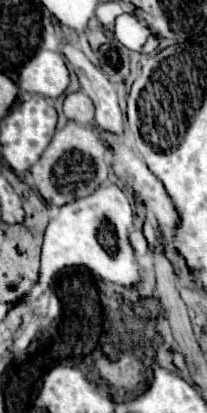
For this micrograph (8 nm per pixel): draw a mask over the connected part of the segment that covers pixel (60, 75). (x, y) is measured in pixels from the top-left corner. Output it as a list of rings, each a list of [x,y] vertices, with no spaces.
[[[39,50],[19,74],[19,88],[31,94],[57,98],[69,86],[69,70],[59,52]]]

